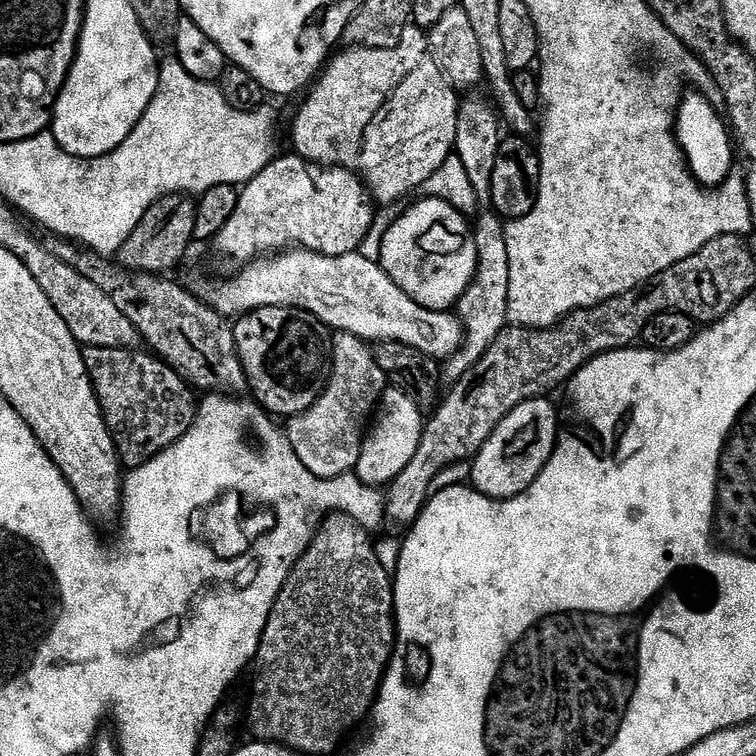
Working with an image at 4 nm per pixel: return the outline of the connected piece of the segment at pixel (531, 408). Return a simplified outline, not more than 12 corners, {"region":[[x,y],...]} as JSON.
{"region":[[523,400],[476,453],[471,487],[520,496],[556,448],[558,408]]}

